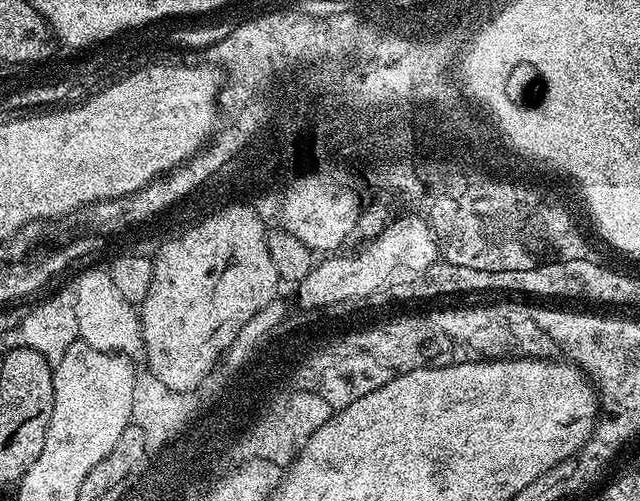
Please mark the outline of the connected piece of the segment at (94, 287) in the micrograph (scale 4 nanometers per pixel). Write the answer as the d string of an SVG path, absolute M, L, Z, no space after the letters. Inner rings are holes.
M104 267L89 268L77 276L71 287L75 302L75 322L79 322L77 335L80 343L100 352L112 352L133 358L142 351L141 317L138 309L129 304L116 289L111 274Z

